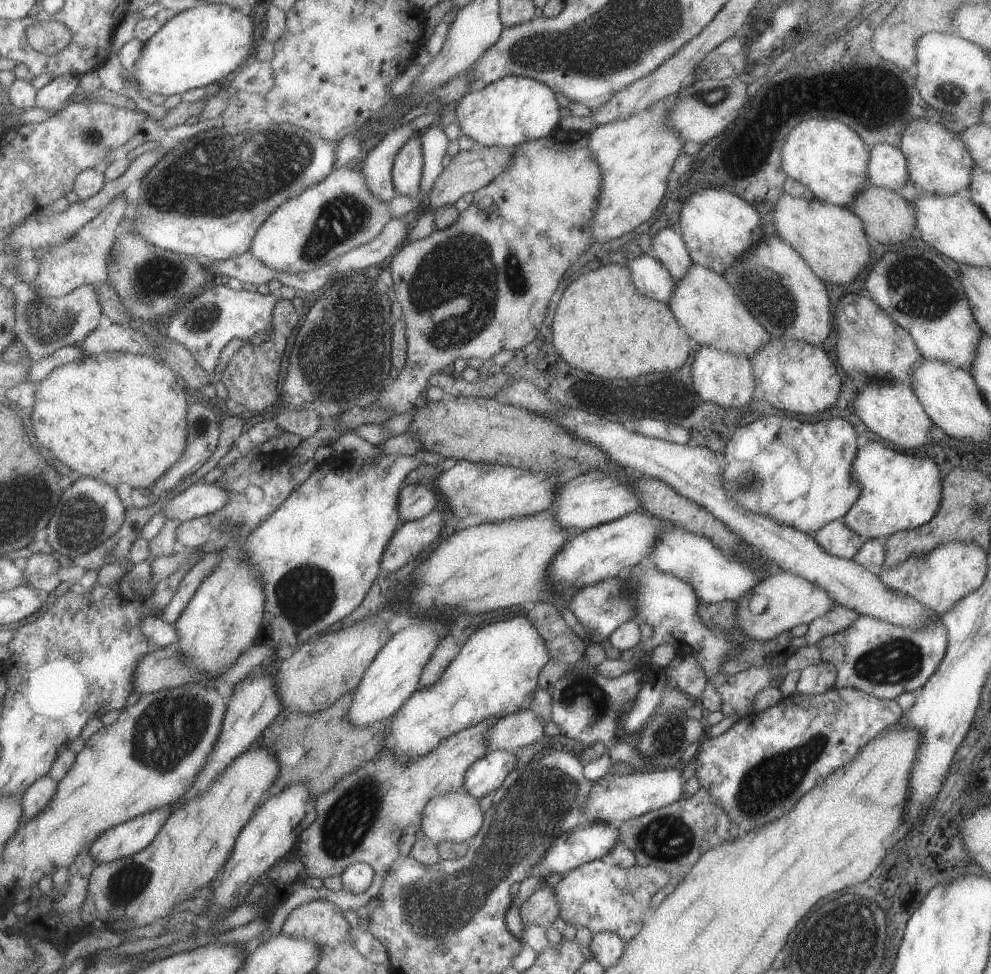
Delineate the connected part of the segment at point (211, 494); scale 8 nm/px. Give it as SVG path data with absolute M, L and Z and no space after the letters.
M195 483L171 499L164 508L166 519L185 522L217 514L232 499L232 492L221 483Z

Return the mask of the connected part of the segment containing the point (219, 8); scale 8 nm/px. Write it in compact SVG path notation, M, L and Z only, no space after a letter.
M207 2L205 5L177 13L175 18L162 25L161 30L146 43L137 72L132 78L138 87L145 88L151 94L160 94L163 99L171 95L183 95L184 92L219 82L221 78L237 70L253 56L253 44L255 22L247 11L227 3Z

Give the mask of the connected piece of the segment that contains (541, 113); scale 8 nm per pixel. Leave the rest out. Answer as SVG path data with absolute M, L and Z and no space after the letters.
M511 75L465 95L453 107L462 133L480 147L515 148L524 142L547 136L561 122L557 92L548 84L531 77Z

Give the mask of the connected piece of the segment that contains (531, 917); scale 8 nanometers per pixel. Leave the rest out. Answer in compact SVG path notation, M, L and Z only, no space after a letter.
M552 885L540 888L520 909L527 926L539 925L546 930L561 917L560 906Z

